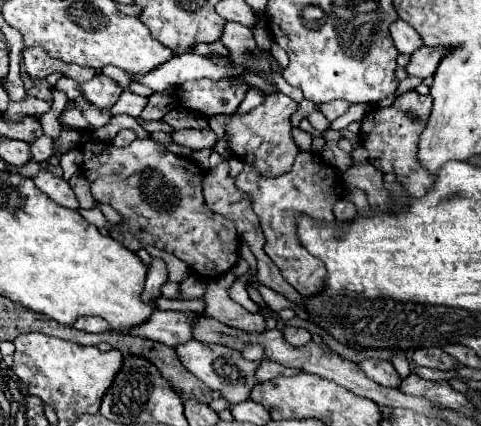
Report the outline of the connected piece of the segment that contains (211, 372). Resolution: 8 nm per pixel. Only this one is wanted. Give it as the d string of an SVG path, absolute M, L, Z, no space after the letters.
M189 340L185 344L179 344L175 350L177 350L181 364L189 372L193 372L201 382L205 382L209 388L219 390L227 402L239 404L249 398L249 392L255 386L255 368L259 366L259 362L245 360L241 356L241 352L237 352L233 348L227 348L221 344L203 344L197 340Z

